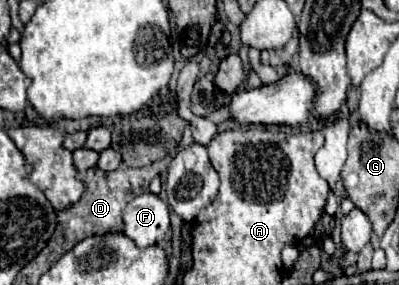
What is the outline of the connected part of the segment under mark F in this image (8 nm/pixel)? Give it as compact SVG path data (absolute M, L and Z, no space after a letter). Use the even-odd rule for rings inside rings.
M143 192L123 208L125 234L141 248L157 244L169 230L169 206L159 194Z

